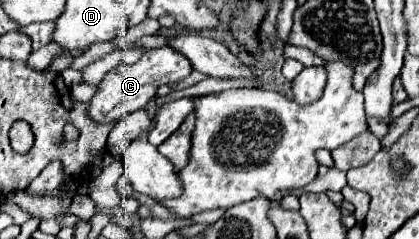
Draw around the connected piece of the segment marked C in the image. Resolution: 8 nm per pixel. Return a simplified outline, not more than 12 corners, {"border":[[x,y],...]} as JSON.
{"border":[[169,46],[107,72],[89,100],[99,124],[143,108],[191,74]]}

